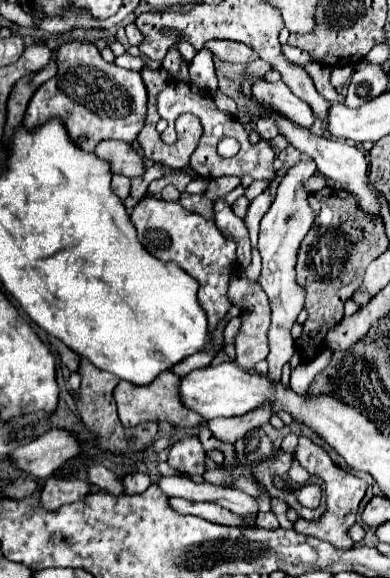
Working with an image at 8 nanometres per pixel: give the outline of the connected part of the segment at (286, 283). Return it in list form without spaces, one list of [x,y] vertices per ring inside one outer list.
[[[299,162],[293,168],[287,170],[287,176],[281,180],[277,188],[277,196],[265,218],[261,220],[261,232],[259,232],[259,252],[263,258],[263,268],[259,276],[259,286],[269,296],[271,302],[271,326],[267,332],[269,338],[269,376],[275,376],[275,380],[281,378],[283,364],[295,354],[295,342],[291,338],[291,328],[303,310],[305,304],[305,290],[295,280],[295,264],[297,264],[297,250],[303,240],[303,236],[309,232],[315,212],[309,206],[309,192],[303,186],[303,180],[313,176],[315,164],[313,162]]]

